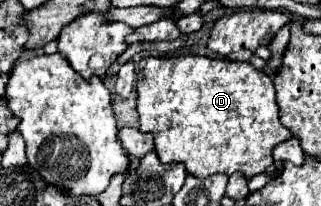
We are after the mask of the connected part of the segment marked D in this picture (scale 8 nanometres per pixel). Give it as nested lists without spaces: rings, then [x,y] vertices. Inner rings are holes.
[[[198,55],[186,57],[144,57],[138,65],[138,115],[140,131],[154,135],[156,153],[162,163],[182,163],[194,177],[214,173],[242,173],[246,179],[268,173],[274,175],[272,149],[288,141],[292,133],[278,119],[278,103],[274,83],[268,75],[254,69],[250,63],[232,63],[228,59],[208,59]]]

